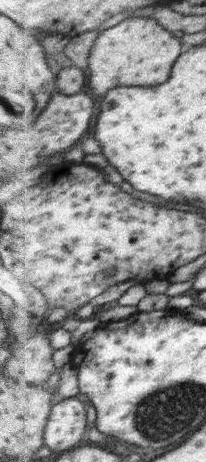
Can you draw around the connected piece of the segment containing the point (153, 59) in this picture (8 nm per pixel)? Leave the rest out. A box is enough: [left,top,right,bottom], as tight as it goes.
[87,18,184,95]

